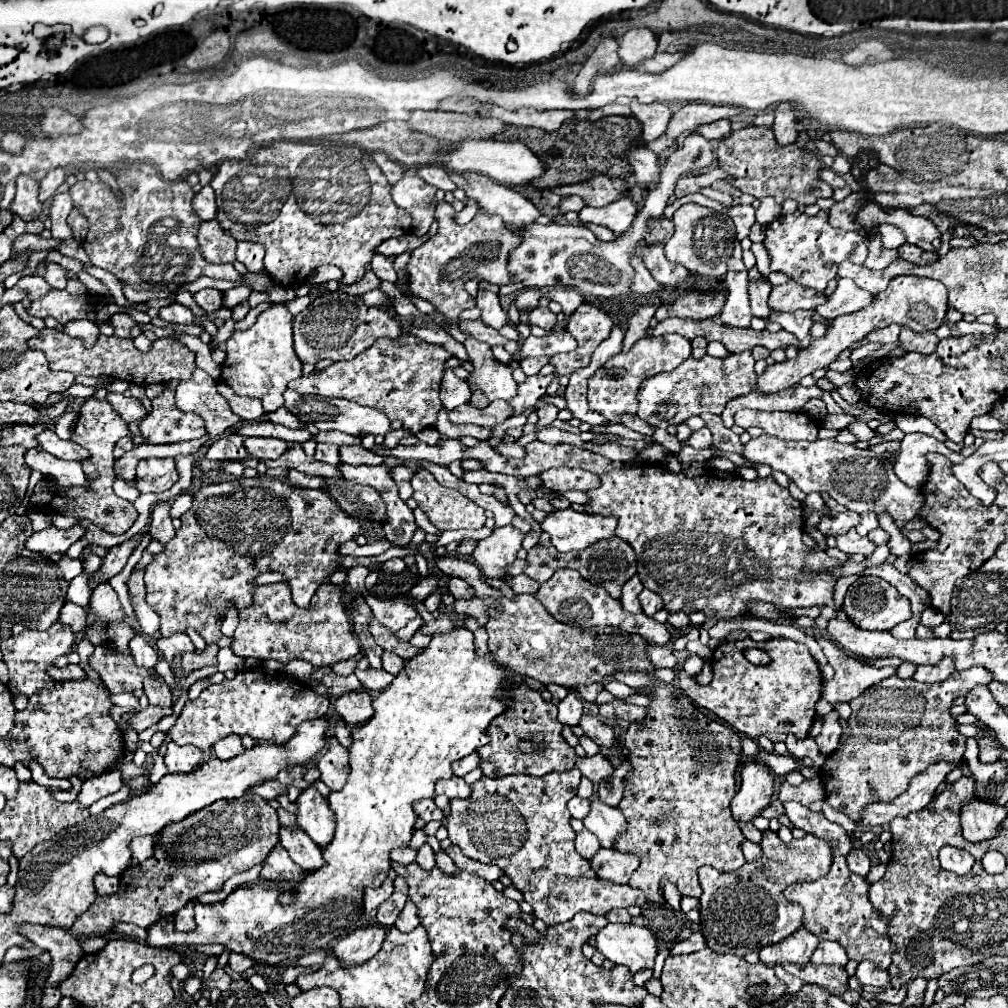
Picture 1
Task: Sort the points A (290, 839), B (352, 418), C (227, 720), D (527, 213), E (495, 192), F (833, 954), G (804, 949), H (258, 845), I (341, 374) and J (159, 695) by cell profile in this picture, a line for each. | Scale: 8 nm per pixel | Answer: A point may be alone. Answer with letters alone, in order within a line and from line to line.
A
B
C
D E
F
G
H
I
J

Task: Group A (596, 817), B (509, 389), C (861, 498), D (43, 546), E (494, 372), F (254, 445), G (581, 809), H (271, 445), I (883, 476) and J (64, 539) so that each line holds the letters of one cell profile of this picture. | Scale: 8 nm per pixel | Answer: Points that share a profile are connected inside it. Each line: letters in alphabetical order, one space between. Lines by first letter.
A
B E
C I
D J
F H
G

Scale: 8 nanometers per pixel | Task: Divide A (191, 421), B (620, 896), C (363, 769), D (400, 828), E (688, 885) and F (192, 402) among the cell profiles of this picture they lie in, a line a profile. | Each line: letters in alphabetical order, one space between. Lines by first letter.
A
B
C D
E
F

